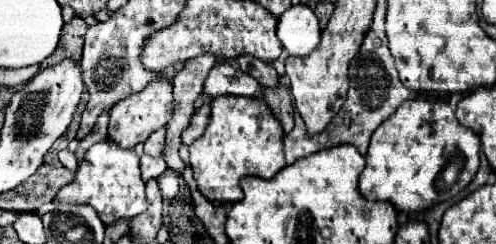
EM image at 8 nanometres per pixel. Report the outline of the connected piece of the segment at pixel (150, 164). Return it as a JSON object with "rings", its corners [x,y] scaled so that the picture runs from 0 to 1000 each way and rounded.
{"rings":[[[296,631],[284,639],[284,705],[288,705],[288,738],[304,738],[304,730],[321,730],[333,705],[333,656],[329,648],[304,648]]]}

